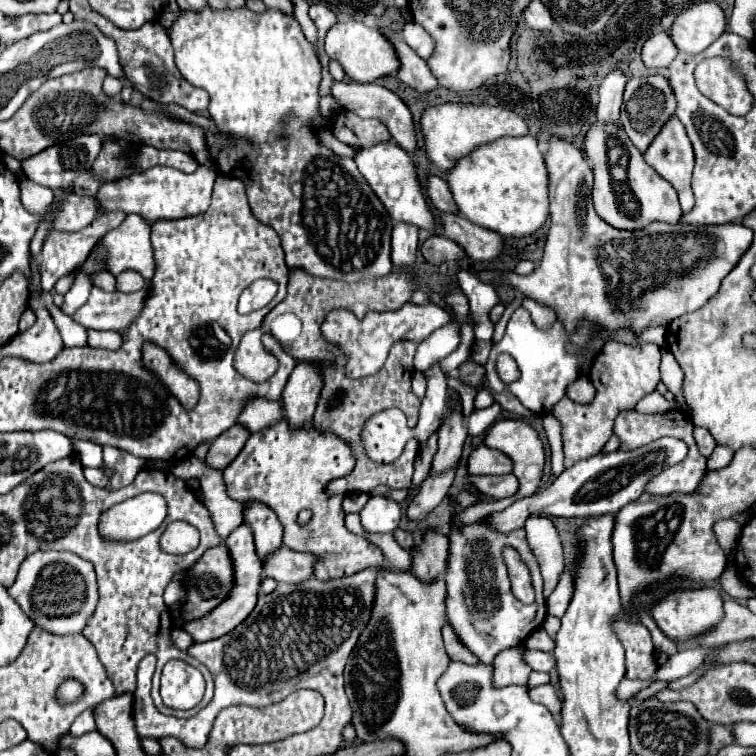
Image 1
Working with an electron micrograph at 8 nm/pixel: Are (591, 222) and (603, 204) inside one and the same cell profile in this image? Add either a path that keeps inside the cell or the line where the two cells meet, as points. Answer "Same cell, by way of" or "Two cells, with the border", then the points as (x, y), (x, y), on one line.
Two cells, with the border (591, 167), (593, 170), (592, 200), (596, 214), (604, 222), (618, 230), (633, 231)

